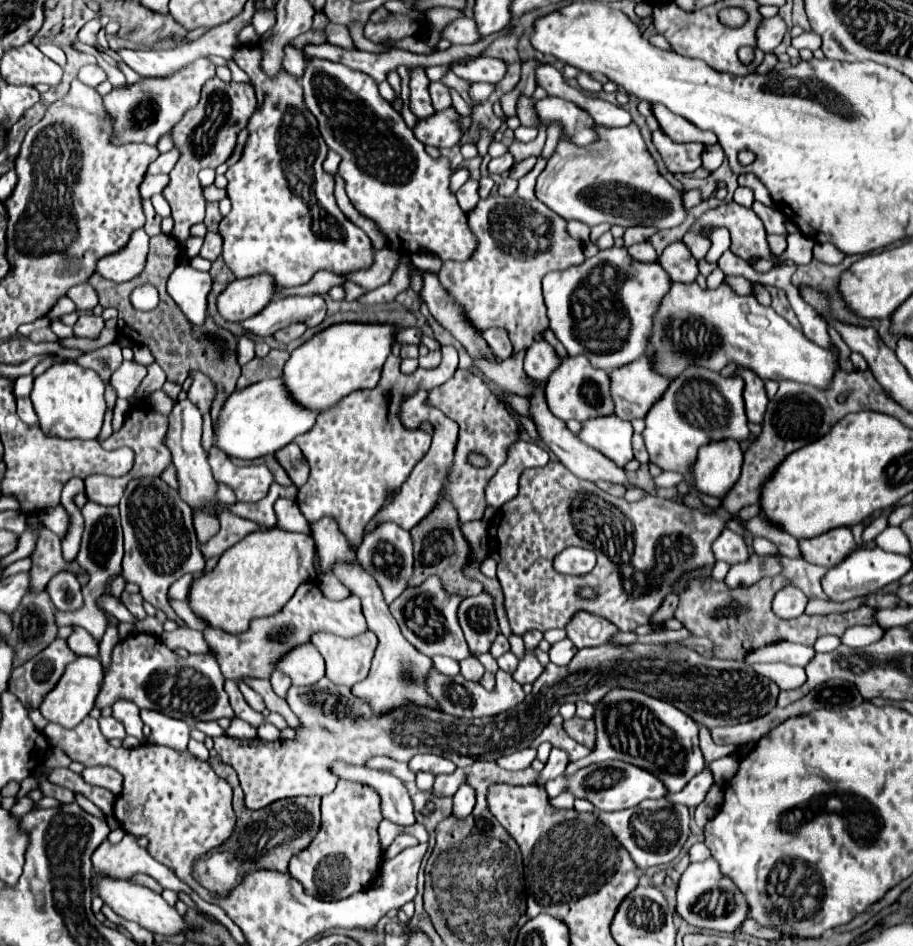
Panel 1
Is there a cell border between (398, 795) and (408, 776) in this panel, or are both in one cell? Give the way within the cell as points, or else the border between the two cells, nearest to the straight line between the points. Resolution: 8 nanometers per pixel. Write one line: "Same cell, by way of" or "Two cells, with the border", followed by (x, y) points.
Two cells, with the border (366, 765), (368, 768), (389, 772), (390, 774), (393, 774), (394, 776), (400, 778), (400, 780), (403, 780), (403, 783), (405, 783)

